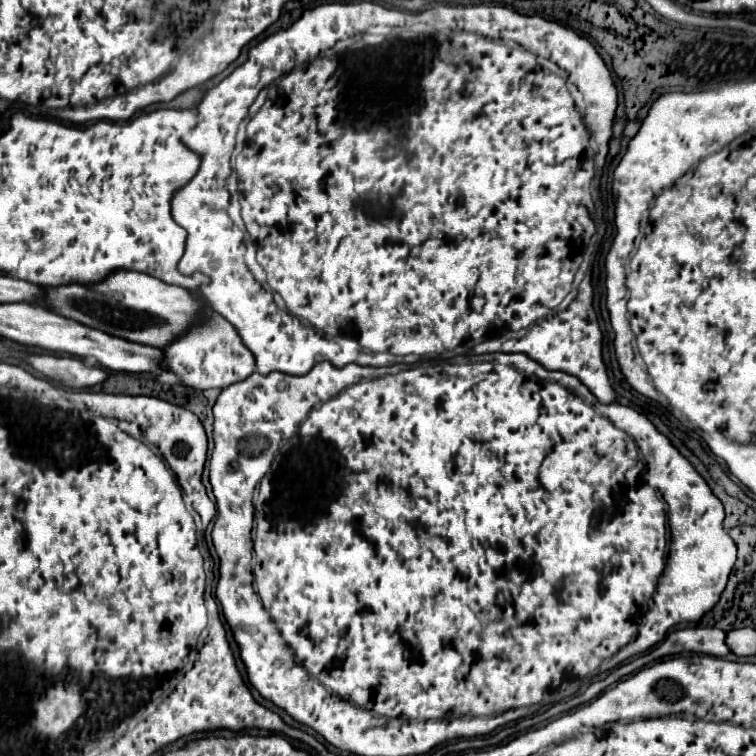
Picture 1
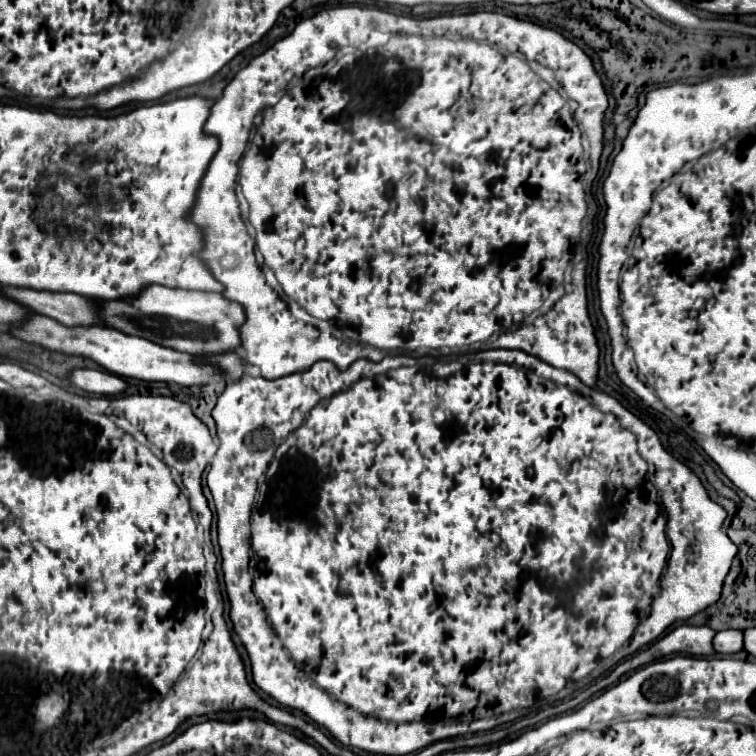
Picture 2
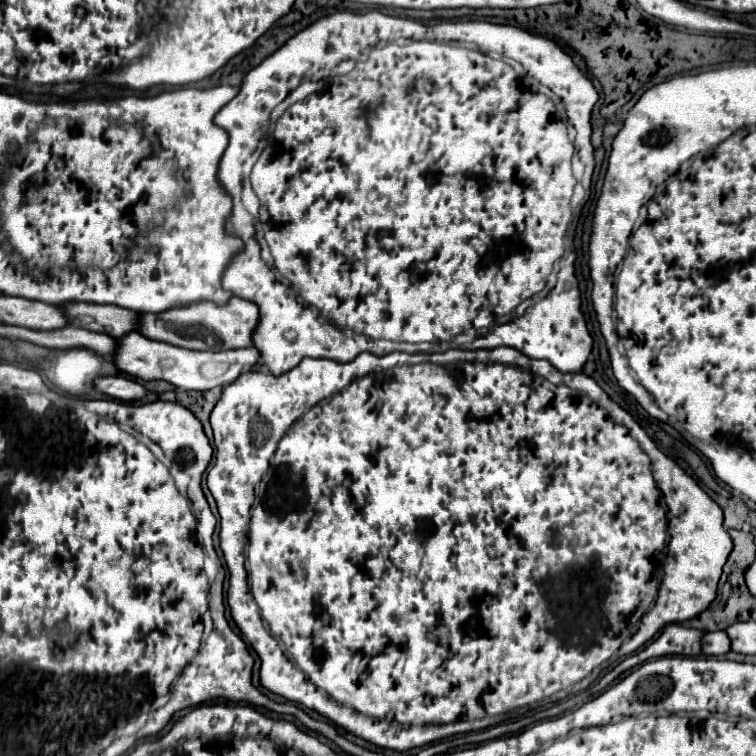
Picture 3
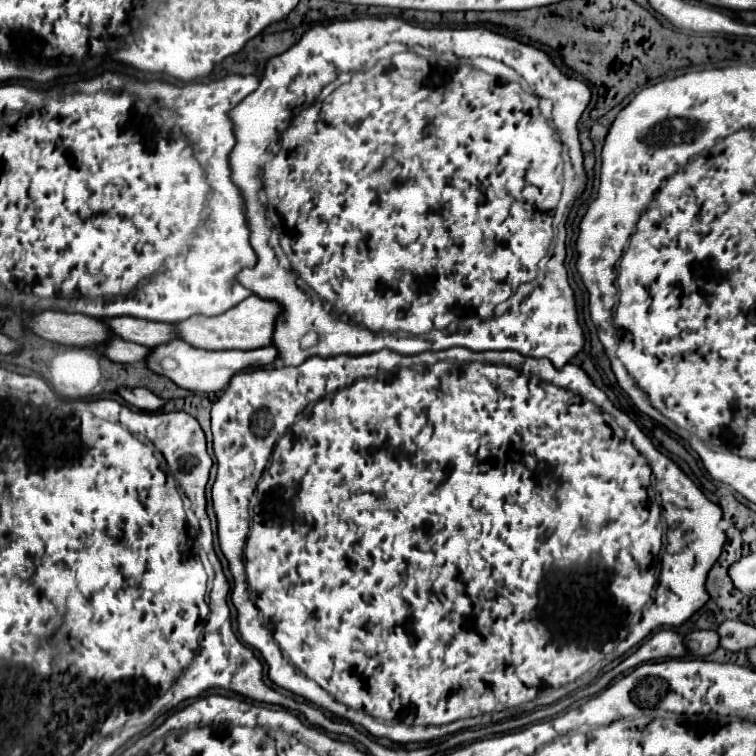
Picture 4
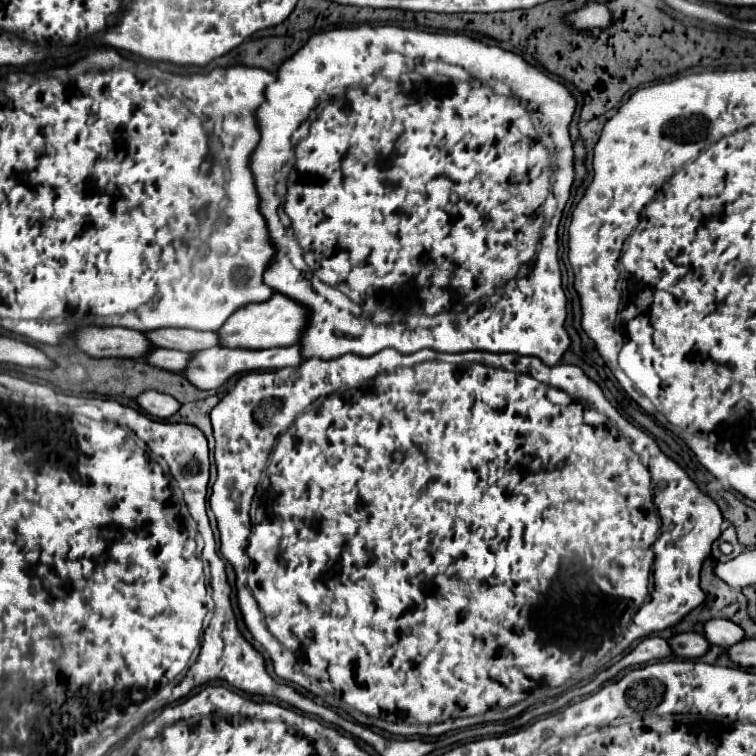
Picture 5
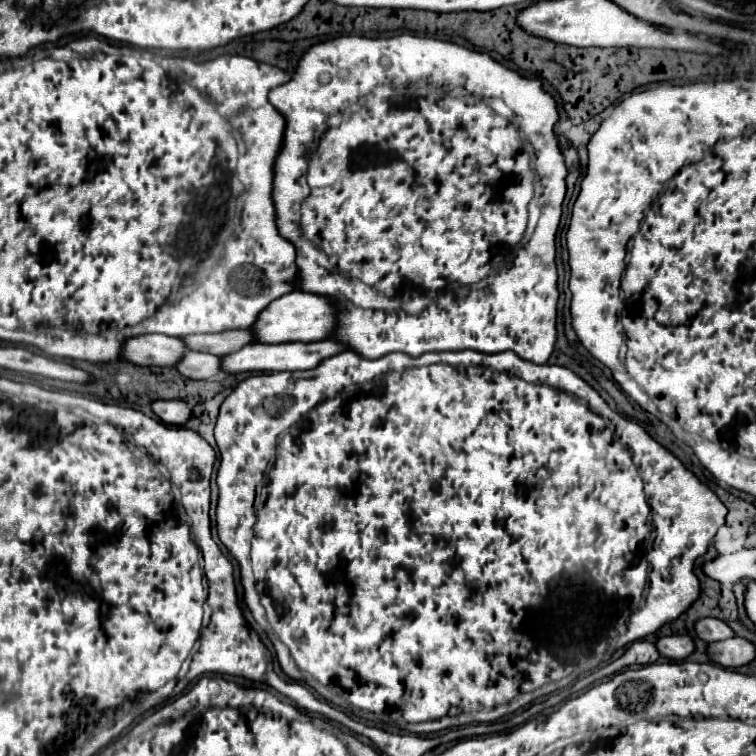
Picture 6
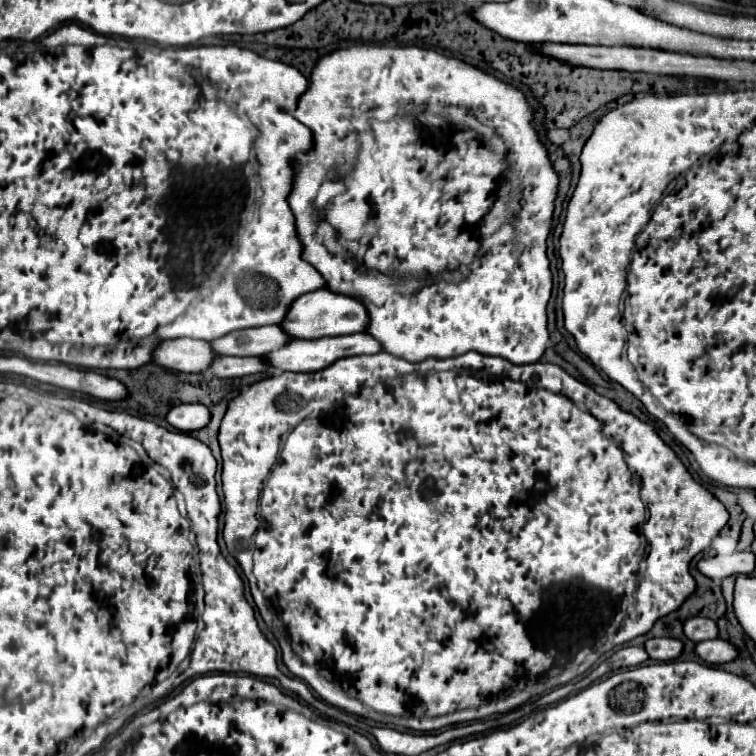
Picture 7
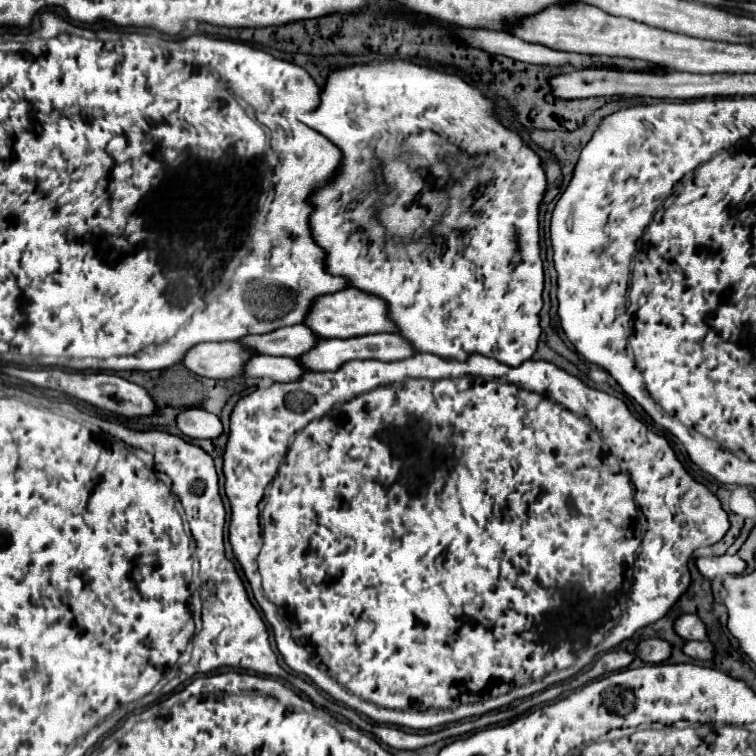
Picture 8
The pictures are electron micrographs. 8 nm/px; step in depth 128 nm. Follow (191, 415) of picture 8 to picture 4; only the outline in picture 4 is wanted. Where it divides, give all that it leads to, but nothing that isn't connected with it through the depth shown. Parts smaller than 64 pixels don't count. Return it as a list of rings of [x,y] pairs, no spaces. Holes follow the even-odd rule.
[[[120,386],[116,390],[128,404],[140,408],[140,410],[158,410],[162,406],[162,400],[152,394],[150,390],[146,388],[126,388],[126,386]]]

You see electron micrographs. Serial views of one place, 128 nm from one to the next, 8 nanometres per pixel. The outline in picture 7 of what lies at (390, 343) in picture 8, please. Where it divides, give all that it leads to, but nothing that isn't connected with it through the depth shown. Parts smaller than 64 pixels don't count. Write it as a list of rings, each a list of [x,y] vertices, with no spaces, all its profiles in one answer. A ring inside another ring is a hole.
[[[358,332],[358,334],[348,334],[348,336],[334,336],[334,338],[318,338],[318,340],[290,340],[288,344],[284,344],[284,348],[276,348],[276,352],[272,352],[272,356],[262,356],[264,360],[268,360],[268,366],[284,372],[318,372],[326,366],[330,366],[332,362],[346,358],[346,356],[356,356],[356,354],[376,354],[380,352],[380,344],[366,332]]]

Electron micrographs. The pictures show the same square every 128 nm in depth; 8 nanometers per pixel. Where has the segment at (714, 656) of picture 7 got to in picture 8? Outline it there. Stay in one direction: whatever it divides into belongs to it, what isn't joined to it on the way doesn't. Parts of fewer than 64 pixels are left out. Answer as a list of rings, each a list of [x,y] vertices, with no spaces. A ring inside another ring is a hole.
[[[686,642],[684,644],[684,654],[688,654],[694,660],[712,660],[714,658],[714,646],[712,642]]]

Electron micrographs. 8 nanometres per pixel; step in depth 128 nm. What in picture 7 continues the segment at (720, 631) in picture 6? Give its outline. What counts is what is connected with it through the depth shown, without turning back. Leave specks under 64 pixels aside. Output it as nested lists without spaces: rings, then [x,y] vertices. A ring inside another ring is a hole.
[[[688,618],[684,622],[684,634],[692,640],[692,642],[704,642],[704,640],[712,640],[718,638],[718,626],[712,618]]]

